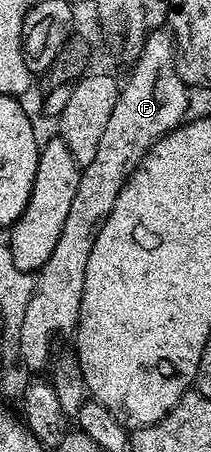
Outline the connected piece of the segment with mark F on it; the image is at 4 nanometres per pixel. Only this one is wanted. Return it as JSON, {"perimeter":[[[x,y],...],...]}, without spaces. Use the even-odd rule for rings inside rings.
{"perimeter":[[[151,30],[146,36],[146,43],[142,46],[142,52],[133,60],[130,71],[130,80],[121,84],[116,101],[116,109],[112,109],[112,117],[108,117],[108,125],[100,137],[100,146],[96,149],[96,157],[86,167],[81,168],[80,181],[74,185],[72,197],[72,209],[60,220],[58,240],[52,249],[52,257],[42,265],[42,270],[37,272],[35,289],[31,295],[31,303],[27,307],[24,316],[23,328],[20,330],[19,353],[21,366],[26,366],[30,371],[42,371],[51,366],[52,352],[50,346],[57,335],[65,331],[73,332],[78,326],[78,310],[84,293],[84,281],[90,269],[92,257],[92,245],[108,217],[112,213],[112,205],[116,205],[116,197],[120,197],[120,189],[130,179],[135,169],[142,164],[142,158],[150,152],[150,146],[160,136],[181,127],[188,115],[190,105],[190,91],[186,83],[180,77],[174,60],[174,41],[169,30]]]}

